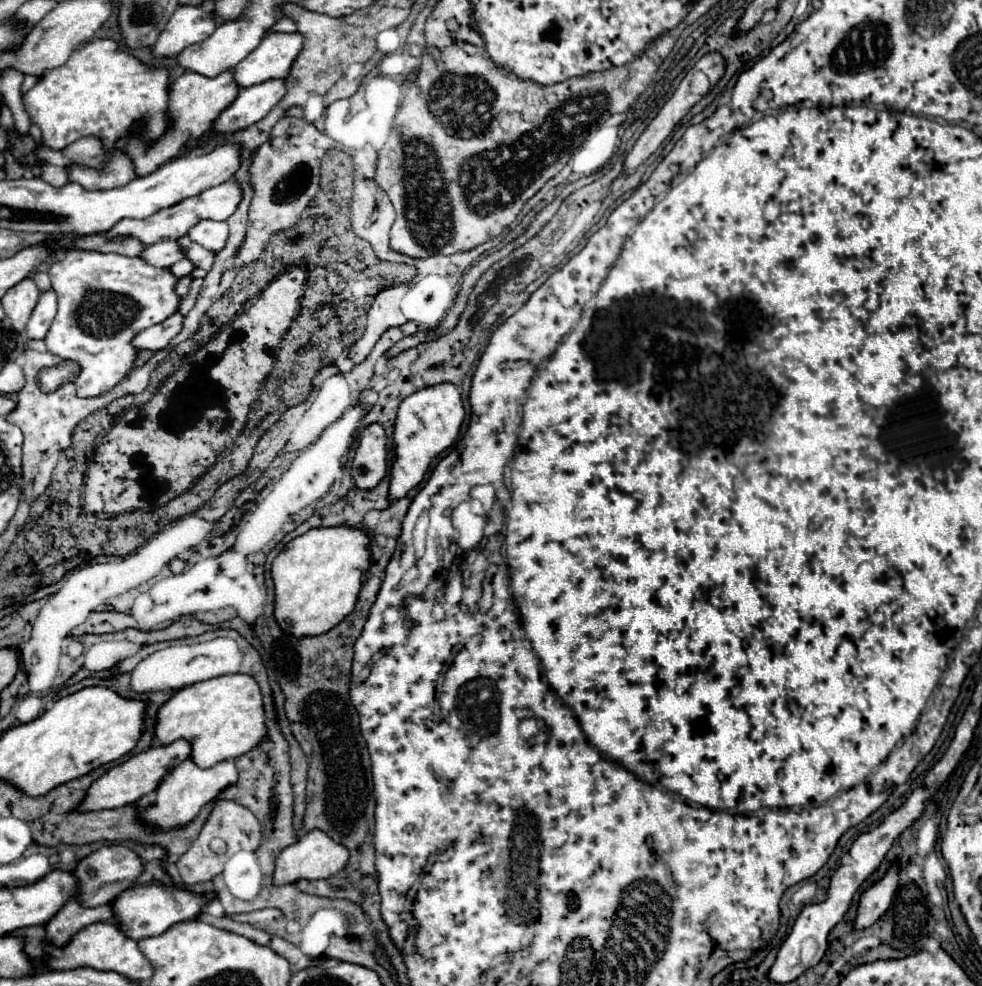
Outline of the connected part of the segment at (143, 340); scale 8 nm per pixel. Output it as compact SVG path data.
M173 314L169 320L155 324L153 328L147 328L145 332L137 334L137 340L133 340L133 344L137 344L137 348L141 350L161 350L165 348L183 328L183 314Z

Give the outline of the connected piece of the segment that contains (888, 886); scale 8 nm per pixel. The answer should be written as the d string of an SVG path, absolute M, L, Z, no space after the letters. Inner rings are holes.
M891 868L885 874L885 878L867 888L865 894L861 896L855 928L867 928L875 924L885 914L885 908L889 908L889 900L893 898L895 888L897 888L897 868Z

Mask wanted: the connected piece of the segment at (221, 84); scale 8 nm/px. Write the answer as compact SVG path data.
M225 70L215 78L207 78L197 72L183 72L173 82L173 88L169 92L169 118L173 120L173 128L169 128L165 136L155 144L147 145L135 136L125 136L117 140L117 148L129 154L137 176L147 176L149 172L157 170L161 164L177 156L181 146L189 146L191 138L199 138L205 132L209 132L213 128L213 122L219 118L219 114L235 102L237 94L239 94L239 86L233 78L233 70Z

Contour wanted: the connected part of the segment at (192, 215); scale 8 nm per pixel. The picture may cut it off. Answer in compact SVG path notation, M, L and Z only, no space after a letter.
M227 180L219 186L207 188L201 194L193 196L193 198L185 198L181 204L177 204L177 208L165 208L155 212L149 218L143 220L121 220L121 224L113 226L113 232L129 232L129 236L137 236L139 240L145 240L145 246L153 244L153 240L161 240L161 236L185 236L199 220L227 220L239 206L239 202L243 200L243 190L241 184L237 180Z

